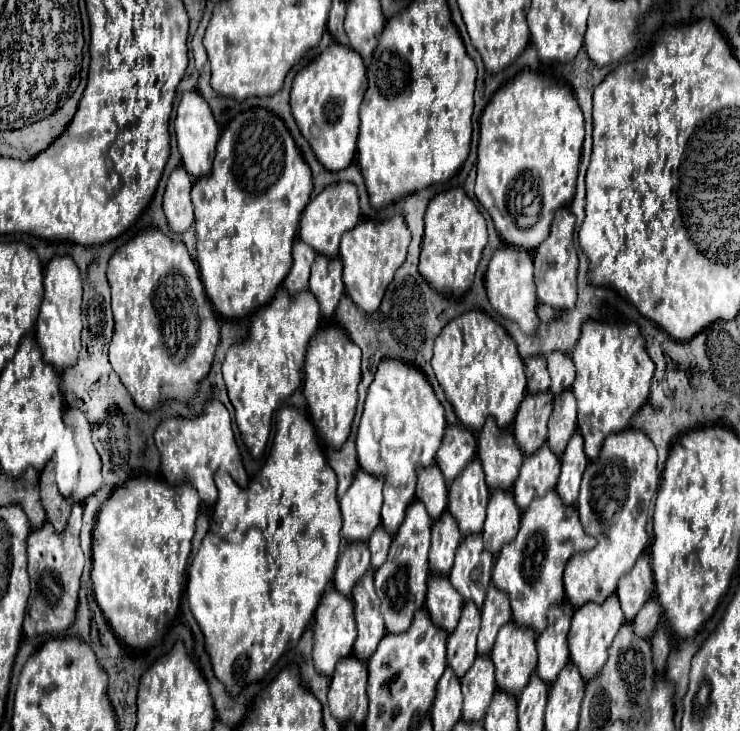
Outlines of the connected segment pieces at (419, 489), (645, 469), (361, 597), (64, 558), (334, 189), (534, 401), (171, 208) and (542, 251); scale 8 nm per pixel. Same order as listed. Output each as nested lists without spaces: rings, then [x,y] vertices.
[[[434,464],[430,470],[420,470],[418,472],[418,486],[416,486],[416,498],[424,502],[428,514],[432,520],[440,518],[446,510],[446,496],[448,488],[444,482],[444,476],[440,474],[440,468]]]
[[[628,428],[606,438],[600,458],[584,472],[584,482],[578,496],[578,514],[584,530],[592,534],[598,544],[586,552],[572,556],[564,568],[564,586],[568,602],[578,608],[586,602],[604,602],[616,592],[622,574],[630,572],[638,556],[648,546],[648,514],[654,490],[658,486],[656,448],[652,440],[640,430]]]
[[[372,570],[360,578],[356,590],[352,594],[354,610],[356,610],[356,624],[358,624],[358,638],[354,642],[354,656],[362,662],[368,662],[372,652],[376,650],[378,642],[386,636],[384,634],[384,620],[380,618],[380,600],[374,590]]]
[[[74,504],[64,534],[56,536],[52,526],[46,522],[40,530],[34,530],[28,536],[28,574],[32,594],[24,618],[26,638],[34,638],[44,632],[62,632],[70,628],[76,620],[80,576],[84,566],[84,554],[80,548],[80,526],[82,526],[82,506]]]
[[[338,182],[332,186],[326,186],[316,198],[312,198],[302,214],[300,220],[300,230],[298,230],[298,238],[302,242],[308,242],[318,254],[324,254],[328,258],[336,258],[338,256],[338,244],[340,244],[340,236],[348,230],[352,230],[360,220],[360,206],[358,206],[358,194],[356,194],[356,186],[348,184],[348,182]]]
[[[528,394],[518,408],[512,434],[524,454],[534,454],[548,438],[548,418],[552,414],[552,394]]]
[[[178,166],[168,178],[164,194],[164,214],[170,230],[174,232],[186,232],[194,224],[190,190],[192,190],[192,178],[182,166]]]
[[[560,208],[554,216],[550,236],[538,246],[534,252],[534,274],[538,286],[538,300],[560,310],[568,310],[576,304],[576,272],[578,272],[578,256],[574,250],[574,214],[568,208]]]

